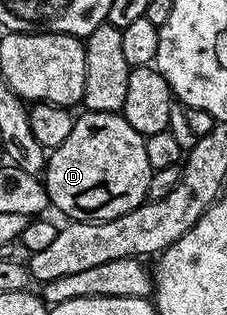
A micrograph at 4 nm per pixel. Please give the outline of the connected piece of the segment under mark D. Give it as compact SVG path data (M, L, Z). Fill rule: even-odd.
M87 111L81 112L81 117L77 116L72 123L70 135L66 135L66 140L63 141L58 148L51 150L47 154L42 180L48 199L53 210L57 209L60 213L65 213L68 216L69 222L74 221L109 221L110 219L118 219L122 215L126 215L130 211L134 211L138 206L144 204L148 196L148 188L150 187L150 179L153 175L153 170L150 167L150 159L146 159L146 143L143 135L138 131L134 131L134 127L130 127L130 123L126 123L126 119L120 113L90 113Z

